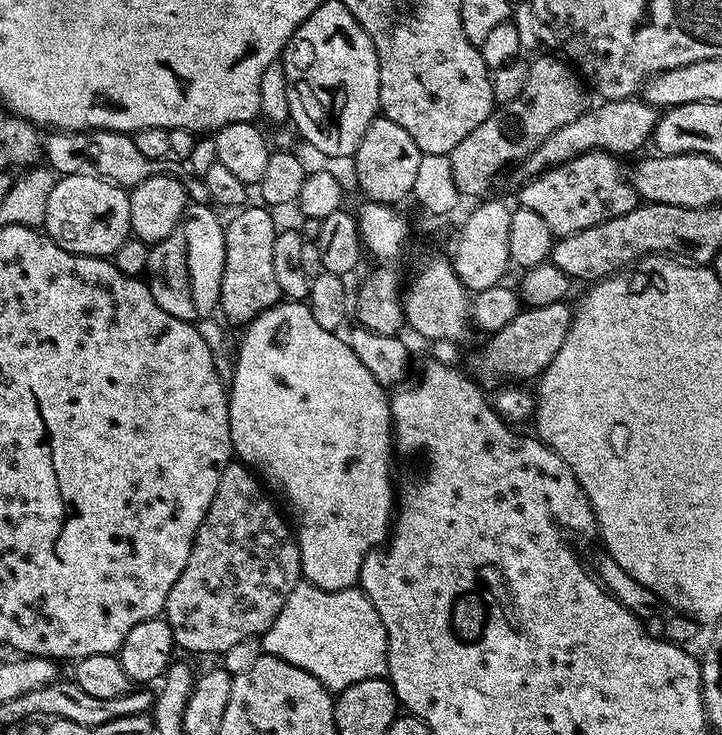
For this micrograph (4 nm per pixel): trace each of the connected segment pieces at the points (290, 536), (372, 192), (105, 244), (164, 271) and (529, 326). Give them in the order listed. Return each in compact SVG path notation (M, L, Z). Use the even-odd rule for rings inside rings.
M229 462L226 470L222 470L218 490L214 490L214 502L210 502L210 510L206 510L202 526L198 526L196 537L192 540L190 558L186 558L182 574L178 574L178 582L170 586L162 613L174 634L177 649L185 648L188 652L219 657L230 650L230 646L246 638L263 636L274 618L278 618L282 606L286 606L290 590L301 583L300 551L296 537L289 521L280 517L271 498L265 485L247 464Z
M383 118L373 120L372 125L362 134L362 142L356 147L354 163L356 163L356 184L360 187L363 199L378 204L399 205L399 200L412 196L414 178L417 177L418 164L421 158L421 151L398 126L398 122L390 122Z
M95 174L60 176L50 193L50 200L46 207L46 218L42 228L54 243L62 246L62 250L73 252L75 256L115 257L115 252L132 236L128 192Z
M189 203L184 211L184 218L180 225L161 244L151 245L148 256L148 276L146 283L152 290L152 296L170 314L189 322L199 321L199 316L208 316L217 307L220 298L220 283L222 282L222 270L224 269L224 224L215 216L207 203Z
M563 300L550 302L550 306L525 307L510 326L502 326L502 330L491 333L485 339L488 341L477 350L475 379L491 390L524 382L520 380L535 381L548 369L550 362L554 362L554 354L562 350L562 342L566 342L566 334L572 325L573 311L573 305Z

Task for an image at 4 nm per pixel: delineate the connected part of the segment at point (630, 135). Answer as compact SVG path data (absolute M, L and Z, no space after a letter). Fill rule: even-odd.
M629 98L627 100L605 100L589 107L574 122L569 122L558 130L554 130L537 149L524 158L518 170L521 177L531 178L547 168L558 166L570 158L578 158L578 154L587 152L611 152L617 158L625 158L631 152L636 152L644 143L653 139L656 131L658 110L648 104L643 98Z

